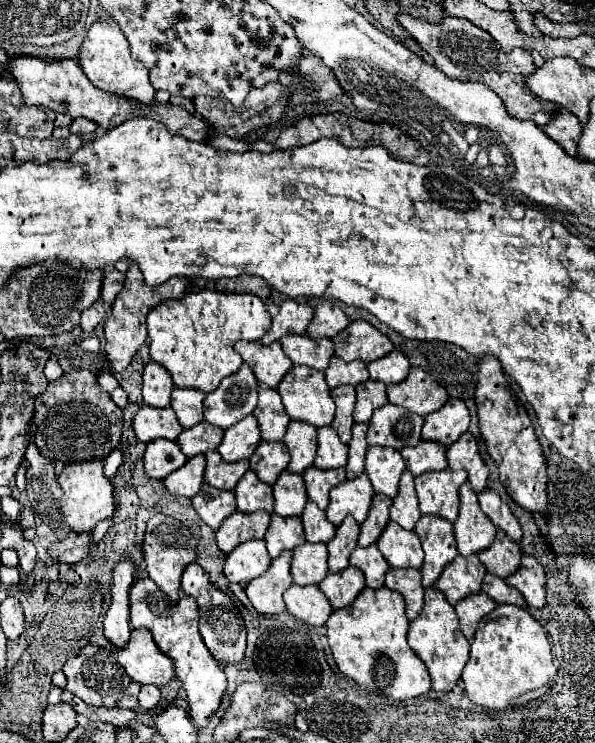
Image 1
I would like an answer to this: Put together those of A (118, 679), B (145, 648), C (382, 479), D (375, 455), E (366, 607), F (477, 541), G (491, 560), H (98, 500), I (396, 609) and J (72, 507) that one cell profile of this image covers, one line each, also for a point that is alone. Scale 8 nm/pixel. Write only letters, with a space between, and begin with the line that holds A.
A
B
C D
E I
F
G
H J

